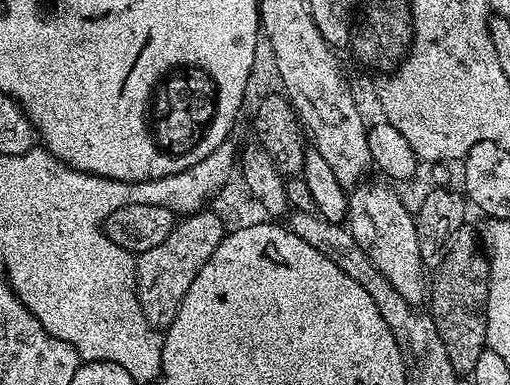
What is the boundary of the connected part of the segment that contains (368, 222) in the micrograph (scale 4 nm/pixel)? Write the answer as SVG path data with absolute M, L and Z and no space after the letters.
M359 182L349 192L350 208L346 218L352 237L356 237L356 245L360 245L360 249L364 249L364 253L368 253L368 261L372 261L372 265L376 265L376 269L380 269L380 273L384 273L384 277L388 277L388 281L392 281L392 289L396 289L396 293L400 293L400 297L404 297L409 303L421 304L421 299L423 302L427 298L428 283L425 278L422 280L424 268L420 257L420 241L416 241L416 225L411 208L406 208L405 201L389 187L391 186L389 182L366 182Z

